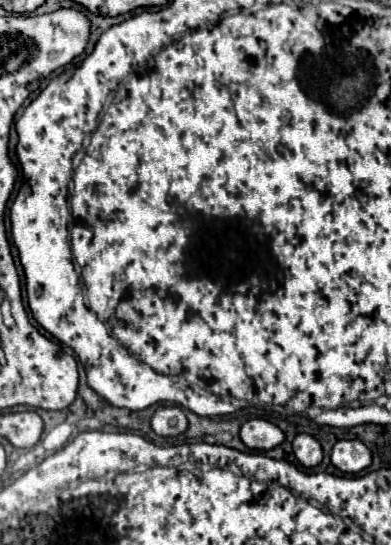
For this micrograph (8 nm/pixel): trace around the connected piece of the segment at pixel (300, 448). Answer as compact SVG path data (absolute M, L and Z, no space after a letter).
M298 434L292 442L292 448L294 448L294 454L300 460L300 464L306 468L318 466L322 462L322 446L310 434Z

